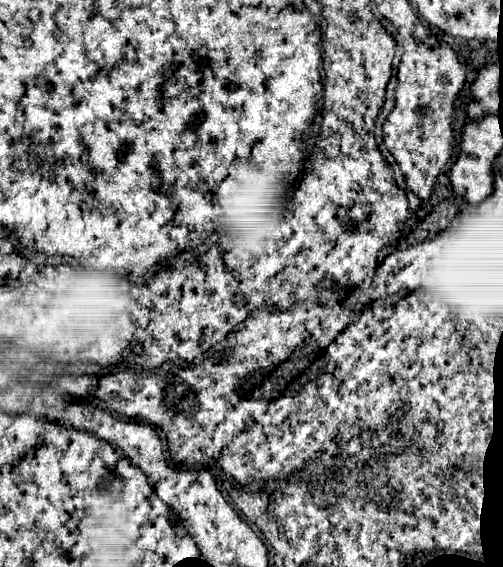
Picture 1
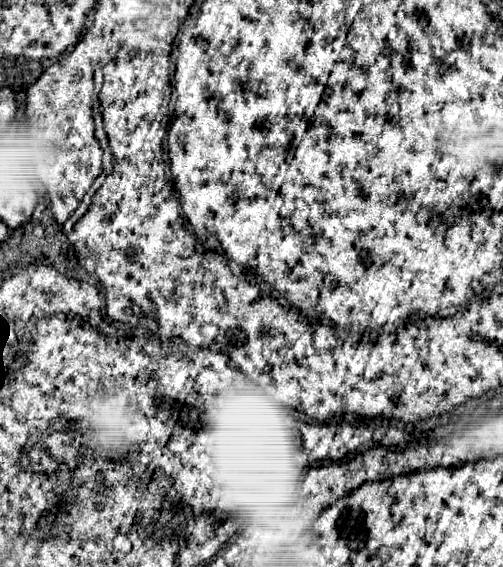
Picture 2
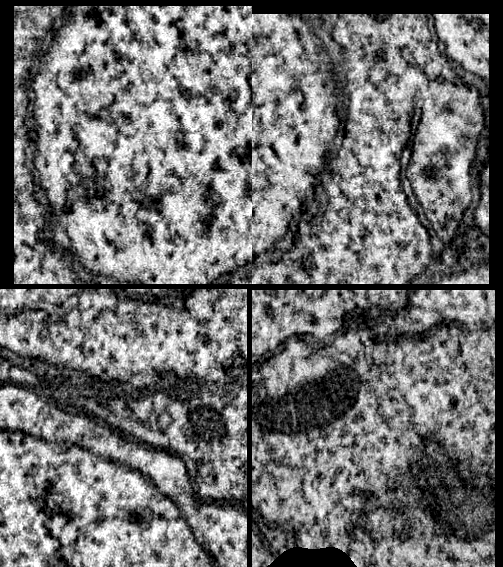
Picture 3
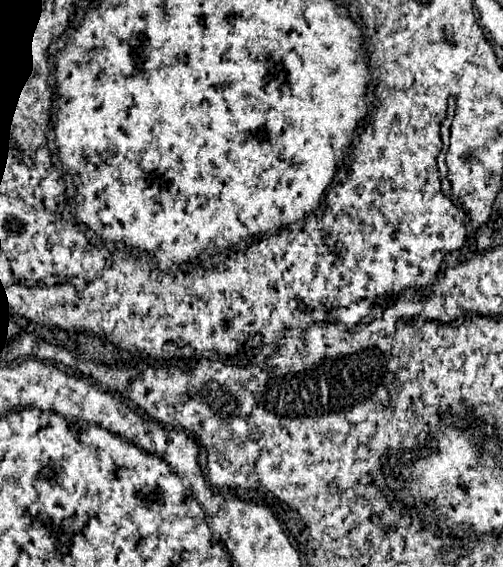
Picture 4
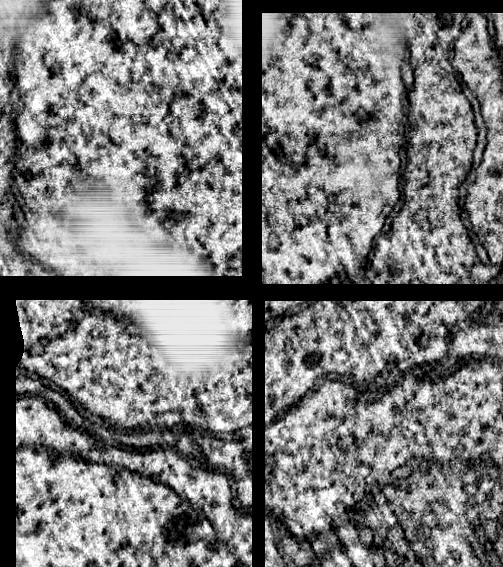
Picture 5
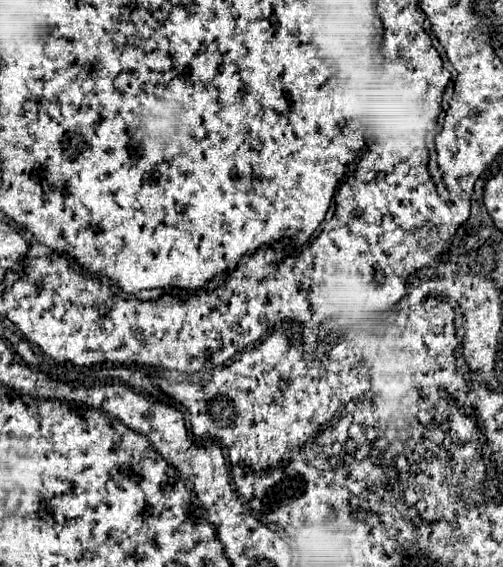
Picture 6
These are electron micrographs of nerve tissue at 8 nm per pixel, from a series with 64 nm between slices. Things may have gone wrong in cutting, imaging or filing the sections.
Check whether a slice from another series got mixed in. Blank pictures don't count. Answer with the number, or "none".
none

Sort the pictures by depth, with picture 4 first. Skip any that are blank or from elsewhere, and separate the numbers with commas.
4, 3, 1, 2, 5, 6

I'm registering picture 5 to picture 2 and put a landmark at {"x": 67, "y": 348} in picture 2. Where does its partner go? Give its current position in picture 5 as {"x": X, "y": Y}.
{"x": 478, "y": 391}

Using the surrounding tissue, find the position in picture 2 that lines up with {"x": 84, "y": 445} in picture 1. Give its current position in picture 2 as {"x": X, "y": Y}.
{"x": 380, "y": 493}

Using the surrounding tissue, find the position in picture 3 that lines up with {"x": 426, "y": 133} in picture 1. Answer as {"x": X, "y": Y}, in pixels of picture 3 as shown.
{"x": 452, "y": 175}

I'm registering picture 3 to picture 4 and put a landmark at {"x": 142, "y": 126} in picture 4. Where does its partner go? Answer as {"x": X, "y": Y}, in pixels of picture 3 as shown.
{"x": 131, "y": 148}

